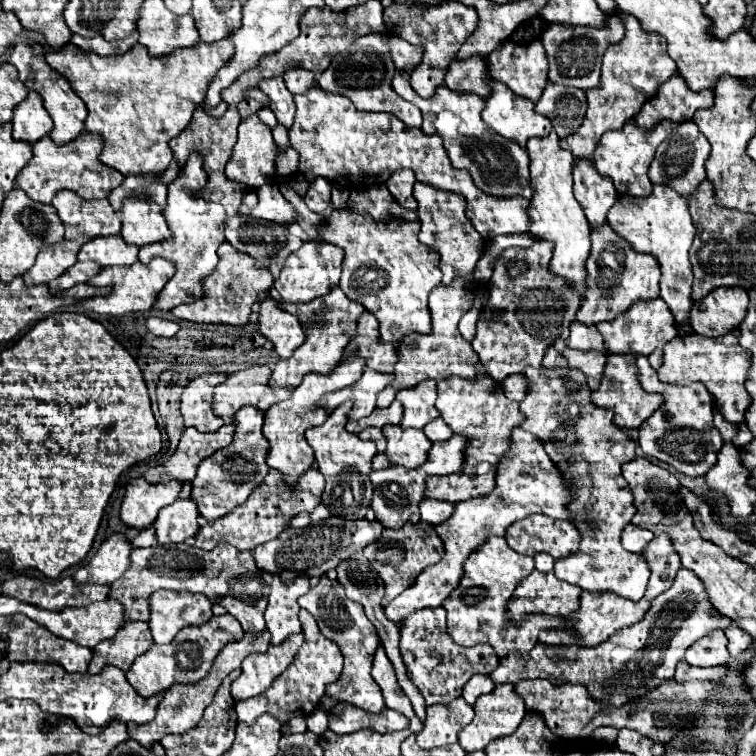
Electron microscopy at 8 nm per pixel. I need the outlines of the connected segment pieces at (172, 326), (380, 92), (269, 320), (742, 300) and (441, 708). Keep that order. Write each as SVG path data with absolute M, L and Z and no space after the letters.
M147 317L147 331L157 335L157 337L175 337L179 331L179 325L175 321L165 321L159 317Z
M385 33L363 35L351 47L355 49L353 53L337 53L331 59L327 71L321 73L317 83L323 87L323 91L347 97L357 107L357 111L387 111L403 121L407 127L421 127L421 111L417 111L413 103L401 99L391 87L395 65L387 49Z
M265 297L261 301L259 331L273 343L281 359L291 357L293 351L305 341L303 327L295 319L295 315L289 315L287 311L279 309L271 297Z
M741 287L713 289L701 303L695 303L689 325L703 337L721 337L739 327L749 309L747 291Z
M461 697L449 705L429 705L423 731L417 733L421 749L433 749L457 743L457 733L471 723L473 707Z

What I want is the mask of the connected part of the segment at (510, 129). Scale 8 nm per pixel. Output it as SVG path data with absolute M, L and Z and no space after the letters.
M491 81L491 95L485 99L483 121L501 137L525 147L531 137L545 137L551 131L549 119L533 111L533 101L513 95L501 81Z

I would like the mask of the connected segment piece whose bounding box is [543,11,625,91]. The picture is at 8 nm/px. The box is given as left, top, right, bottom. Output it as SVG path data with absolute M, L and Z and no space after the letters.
M607 11L607 21L611 21L611 27L571 27L571 25L549 25L549 29L545 31L545 39L543 39L543 47L547 49L547 59L549 59L549 81L555 81L555 83L563 83L563 85L571 85L571 87L579 87L579 89L589 89L585 87L585 83L591 83L591 81L585 81L587 75L595 75L595 87L597 87L597 81L599 81L599 75L601 75L601 59L603 59L603 53L609 45L613 43L619 43L625 35L625 25L623 21L619 19L617 11Z

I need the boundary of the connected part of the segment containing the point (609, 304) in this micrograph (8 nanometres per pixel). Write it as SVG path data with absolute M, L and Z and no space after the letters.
M605 223L601 231L591 231L591 255L585 267L587 267L585 301L577 311L577 321L583 325L613 321L617 315L625 313L635 301L649 301L659 297L657 259L633 251L629 243L625 243L625 239L621 239L609 227L609 223Z

